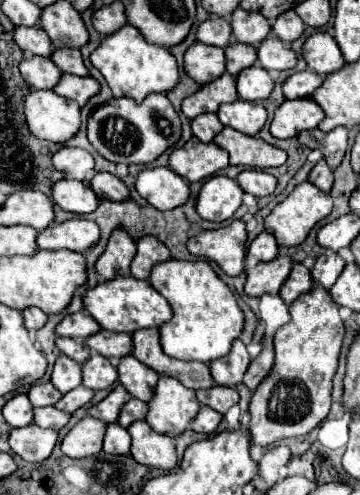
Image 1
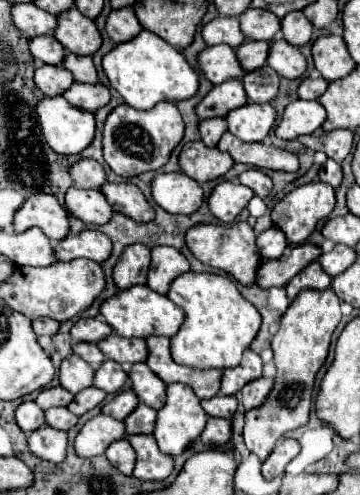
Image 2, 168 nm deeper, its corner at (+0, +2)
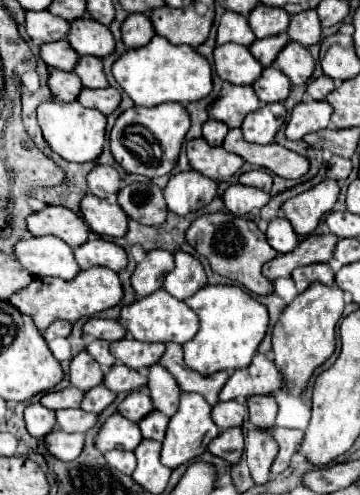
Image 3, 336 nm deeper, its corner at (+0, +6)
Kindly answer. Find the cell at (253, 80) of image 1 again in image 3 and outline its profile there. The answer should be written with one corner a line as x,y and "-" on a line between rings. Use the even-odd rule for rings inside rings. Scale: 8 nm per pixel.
267,66
251,86
263,104
271,104
271,102
281,102
287,98
291,82
289,78
285,78
281,70

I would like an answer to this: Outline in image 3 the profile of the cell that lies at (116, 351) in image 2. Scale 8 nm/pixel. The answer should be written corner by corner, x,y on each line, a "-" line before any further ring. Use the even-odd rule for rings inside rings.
121,338
117,342
111,342
109,350
125,366
139,370
157,364
161,354
165,352
165,346
157,342
137,342
135,338

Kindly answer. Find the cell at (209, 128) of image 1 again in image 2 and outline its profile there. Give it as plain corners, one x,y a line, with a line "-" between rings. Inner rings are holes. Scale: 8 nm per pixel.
211,118
211,120
201,120
199,124
201,130
201,140
209,146
215,148
223,132
227,132
227,122
223,118

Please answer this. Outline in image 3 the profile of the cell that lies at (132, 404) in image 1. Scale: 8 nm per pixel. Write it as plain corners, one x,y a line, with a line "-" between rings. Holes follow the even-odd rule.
157,410
149,412
143,420
139,420
139,428
141,428
141,434
143,438
151,438
151,440
157,440
161,442
165,438
165,430
167,430
167,422
169,418

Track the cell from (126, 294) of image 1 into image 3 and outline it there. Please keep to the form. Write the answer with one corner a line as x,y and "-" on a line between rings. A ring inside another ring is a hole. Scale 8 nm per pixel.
155,290
153,294
139,298
129,306
123,306
119,322
123,324
123,328
127,328
133,334
135,340
141,340
141,342
169,342
171,340
171,342
183,344
191,340
199,330
197,314
185,302
173,298
165,290

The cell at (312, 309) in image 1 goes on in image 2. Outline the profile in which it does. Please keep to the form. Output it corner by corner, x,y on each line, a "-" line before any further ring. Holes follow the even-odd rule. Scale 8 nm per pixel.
331,288
323,292
301,290
281,318
281,328
271,342
277,368
275,386
261,408
249,410
245,414
245,428
243,428
243,438
249,452
257,454
261,462
265,462
265,458
273,452
277,440
285,432
305,426
309,420
315,374
319,372
319,368
327,358
333,330
341,322
339,304
341,300

